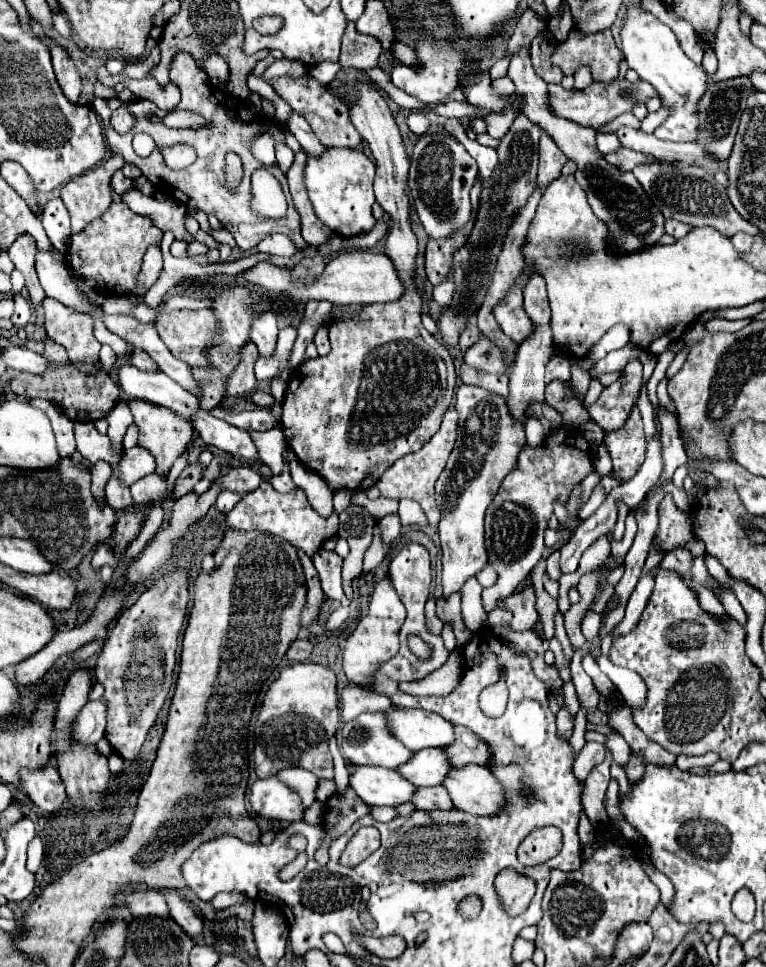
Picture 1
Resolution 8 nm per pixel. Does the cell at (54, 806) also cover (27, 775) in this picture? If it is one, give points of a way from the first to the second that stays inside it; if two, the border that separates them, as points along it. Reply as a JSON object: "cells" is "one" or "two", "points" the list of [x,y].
{"cells":"one","points":[[45,805]]}

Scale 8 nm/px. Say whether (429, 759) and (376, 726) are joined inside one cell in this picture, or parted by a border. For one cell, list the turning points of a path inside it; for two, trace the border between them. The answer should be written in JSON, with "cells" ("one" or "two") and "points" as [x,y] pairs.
{"cells":"two","points":[[397,770],[400,766],[406,764],[406,762],[409,762],[415,753]]}

